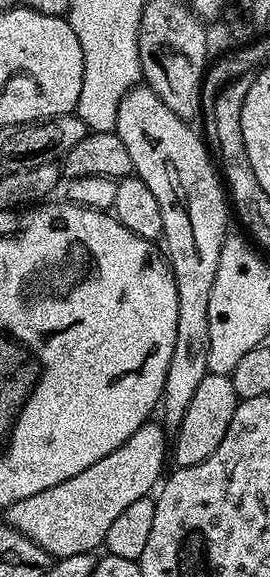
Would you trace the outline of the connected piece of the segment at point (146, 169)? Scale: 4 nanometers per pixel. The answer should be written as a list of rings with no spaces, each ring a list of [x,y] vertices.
[[[144,83],[123,95],[119,103],[115,131],[131,155],[133,173],[147,183],[151,195],[159,202],[159,211],[163,211],[163,249],[179,295],[175,351],[171,351],[165,396],[159,406],[159,413],[165,416],[163,424],[169,431],[176,431],[179,423],[183,423],[187,406],[209,372],[207,355],[211,333],[207,327],[207,303],[211,303],[211,287],[215,283],[215,271],[219,271],[219,251],[227,236],[225,228],[229,225],[229,217],[231,221],[226,186],[221,186],[217,169],[209,158],[209,149],[193,127],[175,115],[175,111]]]

